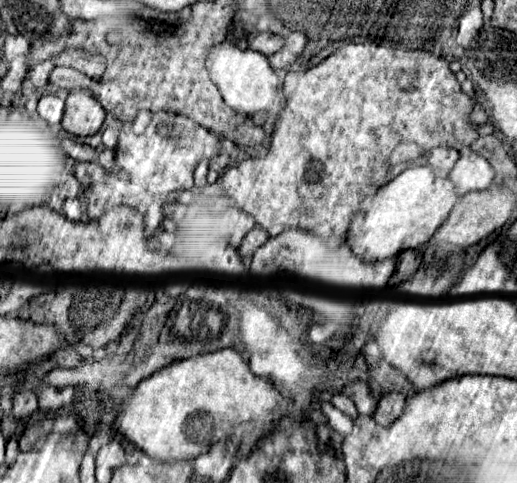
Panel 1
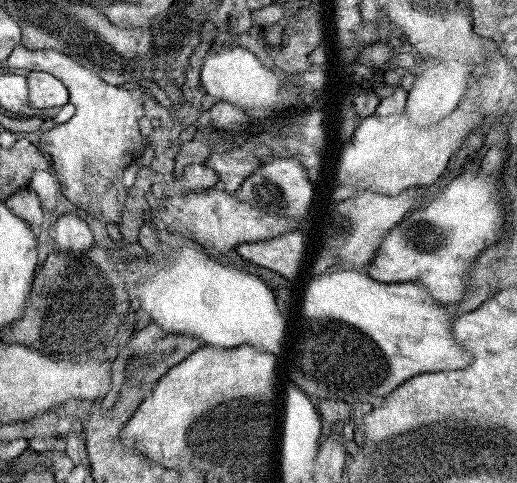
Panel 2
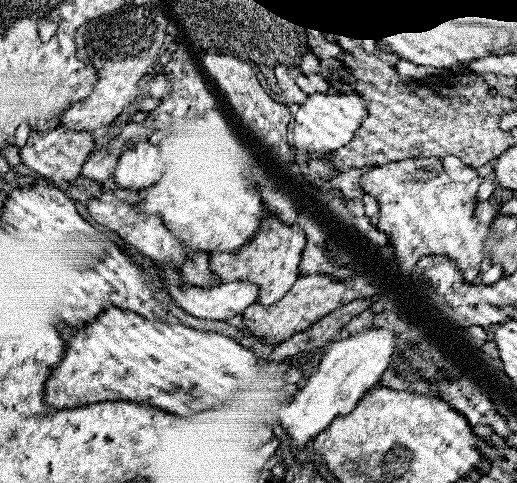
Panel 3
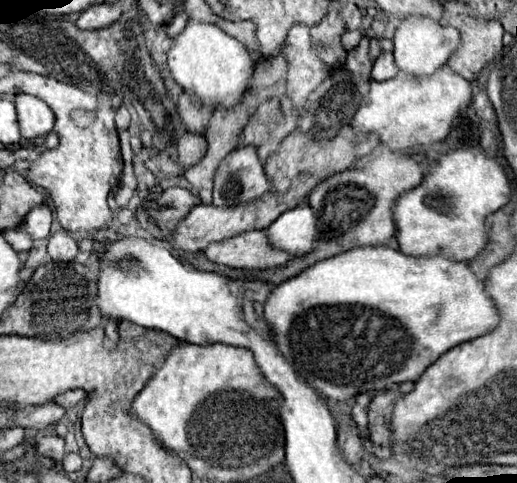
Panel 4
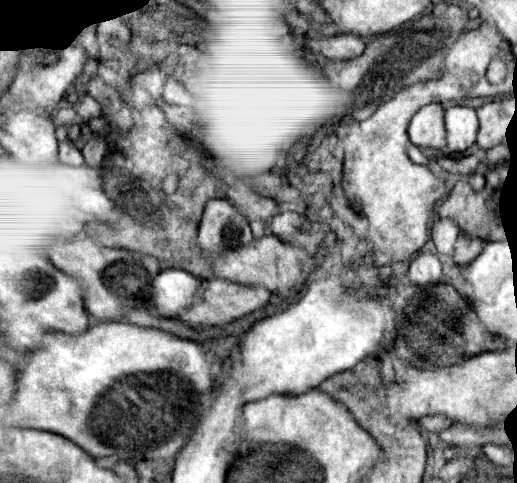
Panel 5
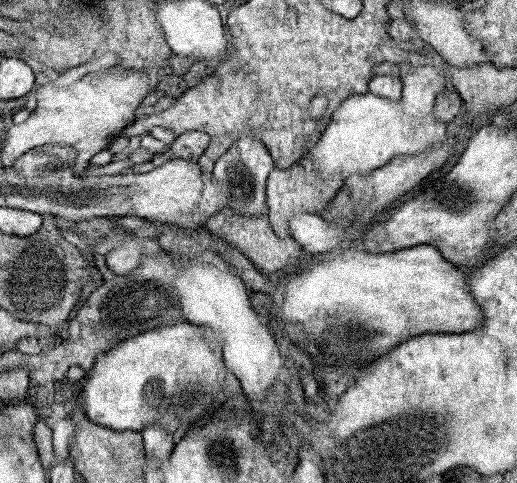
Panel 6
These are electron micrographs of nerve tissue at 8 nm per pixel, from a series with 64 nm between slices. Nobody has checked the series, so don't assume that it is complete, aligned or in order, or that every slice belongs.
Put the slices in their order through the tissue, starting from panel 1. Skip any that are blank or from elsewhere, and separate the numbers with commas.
1, 3, 6, 2, 5, 4

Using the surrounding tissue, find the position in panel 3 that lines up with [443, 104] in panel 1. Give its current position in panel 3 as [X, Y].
[182, 87]

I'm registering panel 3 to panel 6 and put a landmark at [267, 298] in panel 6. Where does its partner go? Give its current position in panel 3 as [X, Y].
[287, 358]

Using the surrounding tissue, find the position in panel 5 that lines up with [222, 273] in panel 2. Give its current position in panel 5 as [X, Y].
[289, 317]

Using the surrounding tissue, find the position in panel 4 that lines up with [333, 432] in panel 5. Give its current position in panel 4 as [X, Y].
[171, 387]

